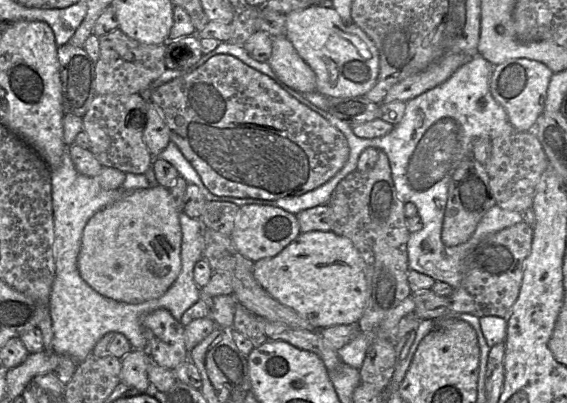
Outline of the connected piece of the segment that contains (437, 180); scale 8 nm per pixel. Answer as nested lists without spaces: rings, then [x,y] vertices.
[[[221,42],[216,49],[207,54],[203,54],[198,62],[187,69],[172,70],[166,68],[166,70],[151,83],[149,88],[138,94],[146,99],[148,96],[150,97],[151,92],[155,88],[177,77],[191,73],[208,59],[218,54],[232,55],[249,67],[267,75],[290,96],[337,128],[347,139],[349,157],[344,167],[325,184],[298,197],[285,197],[277,200],[235,198],[212,194],[205,187],[199,174],[184,157],[177,145],[170,141],[166,148],[157,157],[154,157],[154,159],[160,158],[172,164],[177,169],[179,175],[182,176],[188,184],[195,184],[198,186],[207,201],[225,201],[234,203],[239,207],[250,204],[267,205],[297,215],[297,213],[305,209],[328,203],[332,192],[339,182],[348,174],[356,170],[361,152],[369,147],[376,148],[377,150],[383,151],[389,159],[391,176],[398,199],[404,204],[409,202],[415,204],[417,207],[417,215],[422,221],[422,228],[417,232],[410,233],[407,242],[409,269],[428,275],[435,281],[448,283],[453,289],[456,288],[461,281],[463,261],[466,256],[486,235],[523,221],[521,213],[506,210],[494,204],[483,215],[476,229],[466,242],[457,246],[448,247],[443,244],[441,239],[449,183],[453,173],[463,159],[472,155],[472,147],[475,139],[478,137],[487,137],[493,140],[518,132],[510,124],[504,108],[495,101],[491,94],[489,84],[494,66],[481,55],[474,56],[469,62],[458,68],[453,75],[442,84],[407,101],[404,117],[394,126],[392,131],[385,136],[372,139],[357,137],[353,133],[350,125],[346,122],[316,107],[305,99],[302,94],[283,83],[267,62],[261,63],[256,61],[248,55],[242,45],[235,45],[229,42]]]

